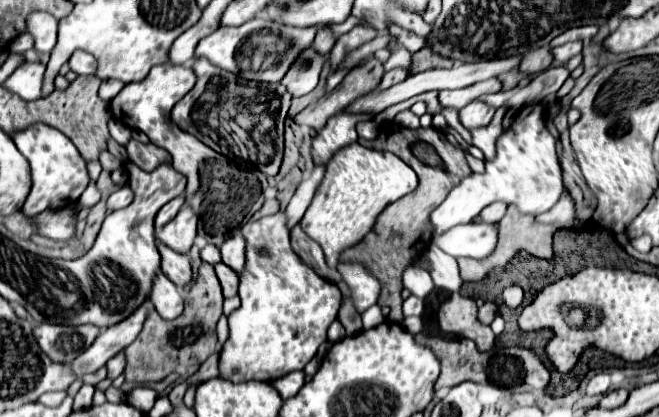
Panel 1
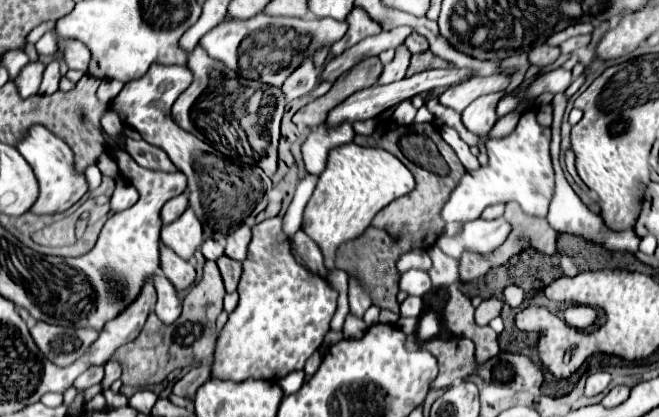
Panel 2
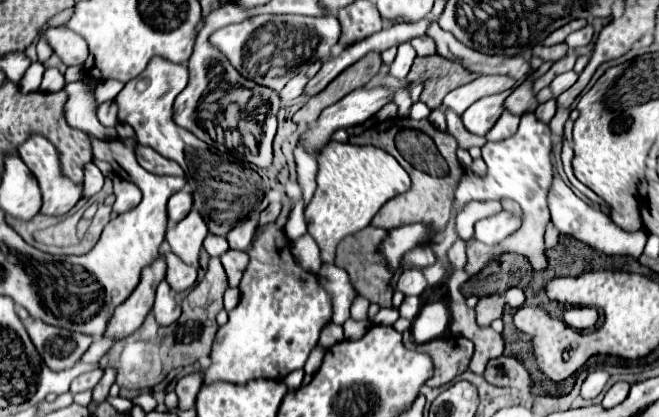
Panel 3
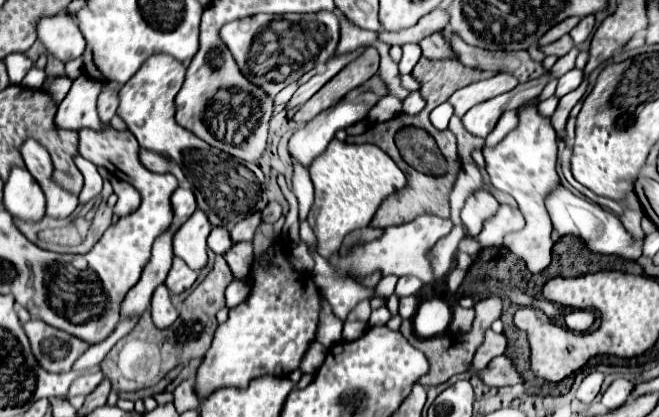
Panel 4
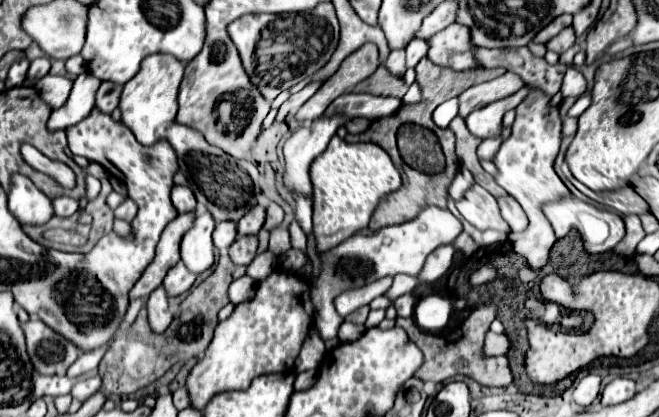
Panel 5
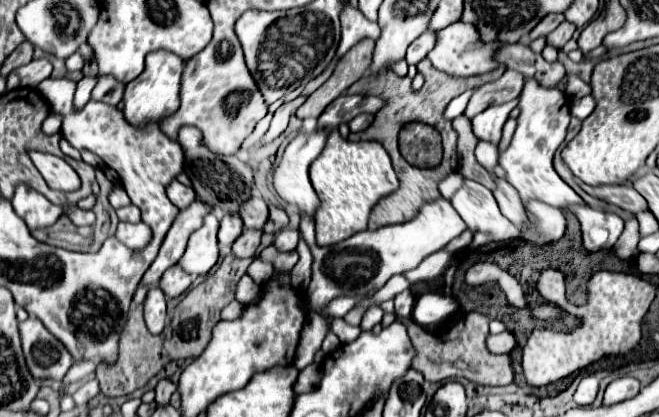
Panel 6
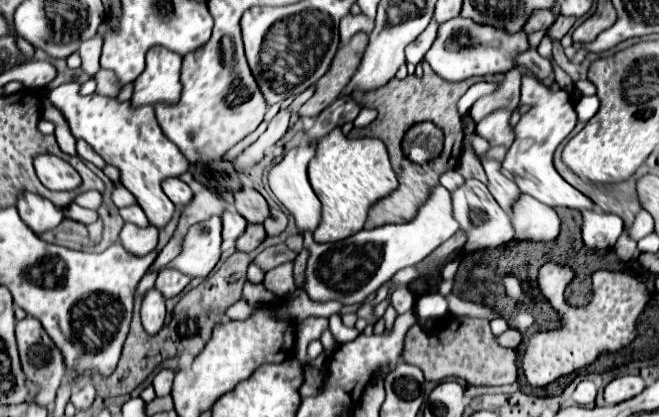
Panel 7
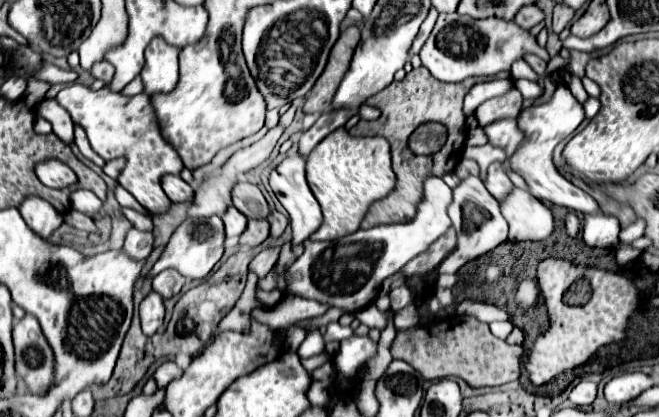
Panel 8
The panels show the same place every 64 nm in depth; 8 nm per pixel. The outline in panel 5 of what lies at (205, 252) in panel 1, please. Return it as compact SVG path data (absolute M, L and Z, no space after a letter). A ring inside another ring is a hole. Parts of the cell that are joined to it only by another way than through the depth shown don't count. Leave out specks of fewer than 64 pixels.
M220 222L212 234L212 242L214 242L216 250L224 252L226 248L232 246L234 240L236 240L236 224L234 222Z

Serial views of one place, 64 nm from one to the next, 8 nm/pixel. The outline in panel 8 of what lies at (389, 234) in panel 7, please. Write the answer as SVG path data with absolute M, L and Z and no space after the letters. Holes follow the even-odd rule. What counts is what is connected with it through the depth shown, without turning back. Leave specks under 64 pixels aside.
M428 178L424 186L424 200L420 202L414 220L404 224L382 224L370 230L358 230L334 242L304 242L304 254L288 268L288 292L328 302L330 306L356 312L374 302L380 284L396 274L412 258L428 250L436 238L444 236L452 228L448 218L448 206L452 202L452 190L442 178Z

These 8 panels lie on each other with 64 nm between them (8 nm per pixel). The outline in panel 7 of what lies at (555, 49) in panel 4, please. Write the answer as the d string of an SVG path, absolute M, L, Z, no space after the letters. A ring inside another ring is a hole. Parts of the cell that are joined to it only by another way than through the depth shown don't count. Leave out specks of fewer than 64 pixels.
M560 14L560 16L556 18L556 22L554 22L554 26L552 26L546 34L548 34L552 40L562 40L562 38L574 28L574 22L576 22L574 18L566 18L566 16Z

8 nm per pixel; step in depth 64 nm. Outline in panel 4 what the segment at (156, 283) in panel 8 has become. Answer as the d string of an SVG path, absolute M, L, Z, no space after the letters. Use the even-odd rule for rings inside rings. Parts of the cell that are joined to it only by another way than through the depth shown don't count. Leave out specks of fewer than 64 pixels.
M174 256L172 268L170 268L168 278L166 278L164 284L168 286L168 290L172 294L182 294L184 290L192 288L192 284L196 282L196 278L198 278L198 274L192 268L188 268L186 262L180 262L180 258Z

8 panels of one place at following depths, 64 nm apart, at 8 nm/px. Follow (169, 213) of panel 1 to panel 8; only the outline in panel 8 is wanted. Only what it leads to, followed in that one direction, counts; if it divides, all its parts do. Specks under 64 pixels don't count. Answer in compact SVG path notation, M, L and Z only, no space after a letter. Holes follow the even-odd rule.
M172 174L162 178L162 190L166 192L166 196L172 202L188 202L194 196L194 190L182 178L180 176L172 176Z

